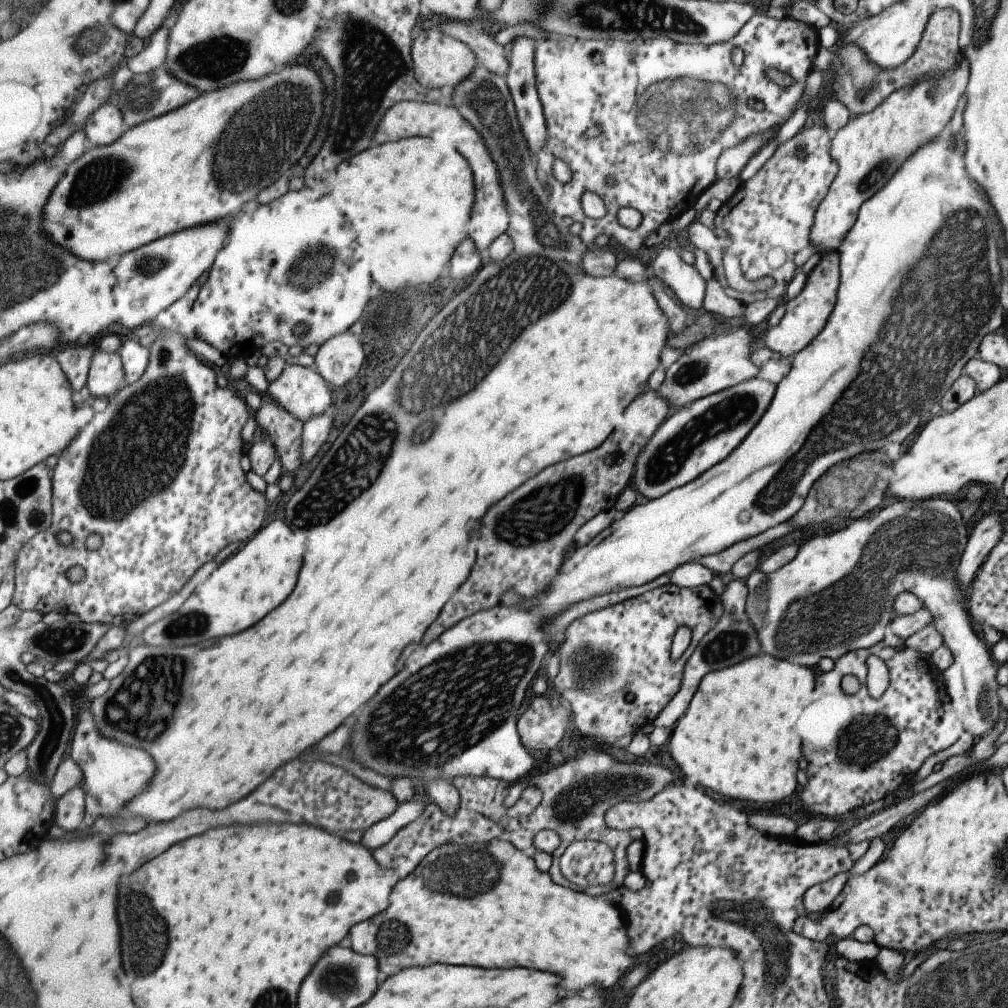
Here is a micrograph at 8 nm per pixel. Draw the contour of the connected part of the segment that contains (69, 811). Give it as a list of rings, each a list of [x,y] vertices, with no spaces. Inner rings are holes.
[[[82,784],[66,792],[57,802],[55,825],[65,832],[75,832],[85,820],[85,792]]]

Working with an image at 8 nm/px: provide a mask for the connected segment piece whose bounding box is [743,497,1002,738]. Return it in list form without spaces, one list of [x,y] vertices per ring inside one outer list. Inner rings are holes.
[[[933,497],[925,500],[899,500],[899,502],[893,502],[883,509],[880,509],[875,516],[871,518],[859,518],[854,519],[853,523],[846,528],[839,530],[838,532],[831,532],[826,536],[819,537],[811,535],[809,538],[805,538],[798,546],[797,554],[793,560],[790,560],[787,564],[784,564],[781,568],[774,570],[770,573],[761,572],[758,568],[751,571],[749,576],[743,580],[743,584],[746,588],[746,599],[744,602],[744,611],[747,620],[755,628],[757,632],[757,640],[761,644],[761,650],[775,656],[775,658],[781,658],[781,660],[789,660],[789,662],[797,662],[797,664],[805,664],[805,667],[809,666],[811,670],[815,668],[819,659],[826,656],[831,660],[838,659],[846,652],[855,651],[857,649],[869,648],[879,642],[884,636],[883,629],[893,618],[892,602],[893,597],[900,592],[909,591],[913,593],[922,602],[922,606],[925,607],[932,616],[932,622],[934,623],[935,630],[942,637],[942,644],[945,645],[949,652],[951,652],[952,661],[947,669],[942,671],[942,684],[946,690],[946,695],[950,698],[950,703],[957,714],[957,718],[961,721],[964,730],[971,733],[971,736],[986,735],[997,720],[1001,717],[1001,708],[998,703],[998,696],[996,695],[998,684],[995,681],[995,672],[1000,666],[995,663],[990,655],[990,645],[984,643],[984,640],[977,637],[977,634],[973,631],[970,622],[970,616],[968,612],[961,605],[962,592],[958,589],[958,582],[956,581],[956,574],[958,564],[960,563],[960,556],[964,551],[966,540],[968,539],[967,530],[963,526],[963,520],[959,516],[959,510],[953,506],[953,500],[950,497],[946,497],[947,500],[941,500],[942,497]]]

